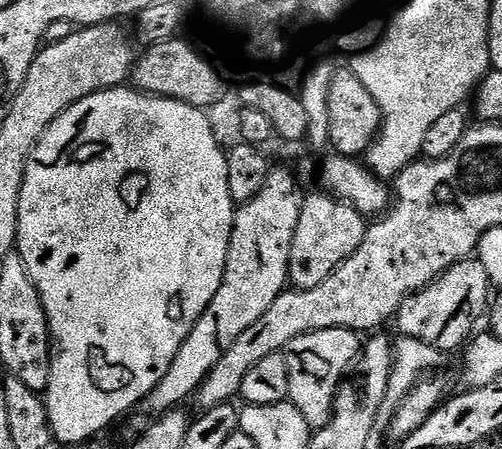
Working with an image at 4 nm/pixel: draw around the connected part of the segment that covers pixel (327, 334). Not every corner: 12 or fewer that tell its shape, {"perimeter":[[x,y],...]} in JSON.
{"perimeter":[[327,328],[285,346],[292,402],[310,431],[333,417],[363,342]]}

